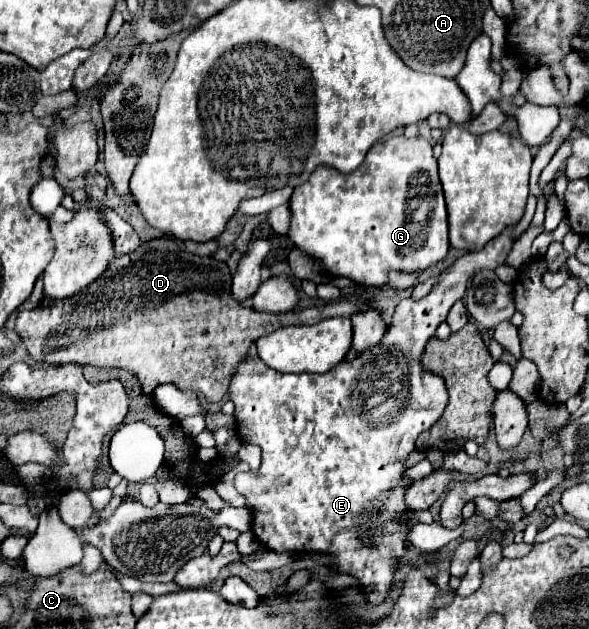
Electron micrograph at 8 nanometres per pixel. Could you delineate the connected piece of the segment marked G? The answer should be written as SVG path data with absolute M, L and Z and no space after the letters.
M392 136L386 142L376 142L360 168L348 174L330 166L318 166L304 184L294 188L288 206L292 212L288 238L296 248L318 260L328 274L350 278L360 286L386 286L390 270L406 274L422 272L442 262L450 250L448 216L438 166L432 156L432 144L424 138Z

